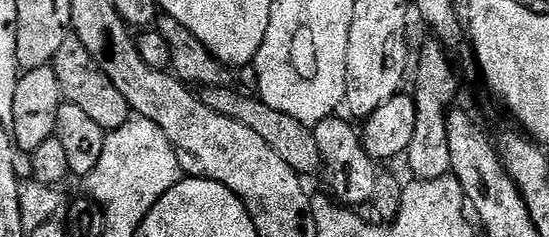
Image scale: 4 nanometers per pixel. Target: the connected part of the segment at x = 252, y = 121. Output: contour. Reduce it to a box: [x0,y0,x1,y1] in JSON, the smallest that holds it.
[200,85,323,175]

